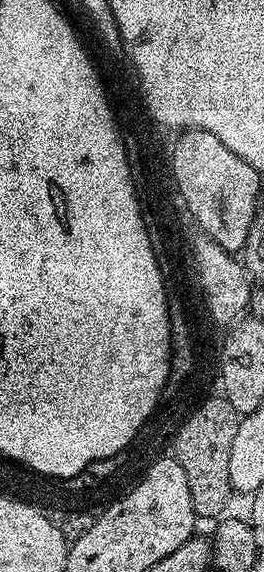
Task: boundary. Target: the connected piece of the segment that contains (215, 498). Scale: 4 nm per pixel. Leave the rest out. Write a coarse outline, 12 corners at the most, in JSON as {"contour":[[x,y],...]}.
{"contour":[[210,396],[173,435],[199,519],[227,513],[239,414]]}

